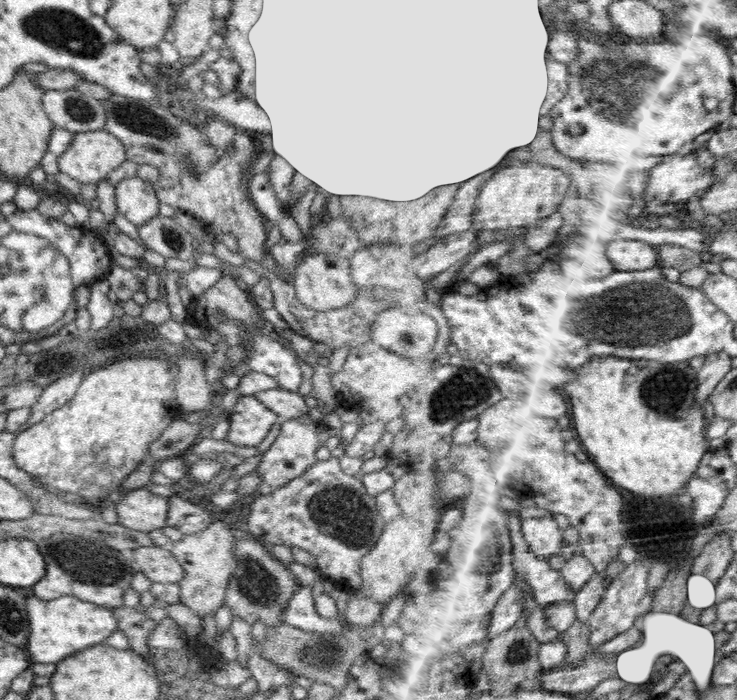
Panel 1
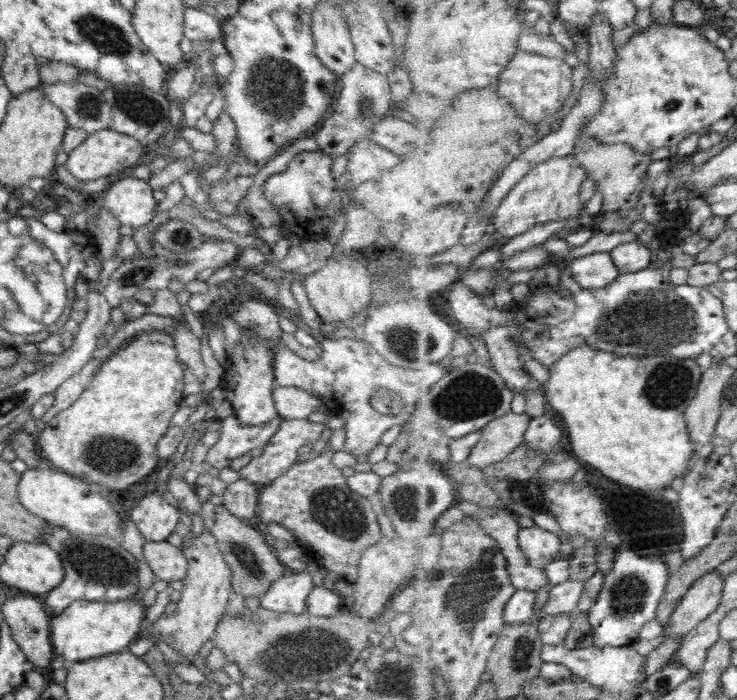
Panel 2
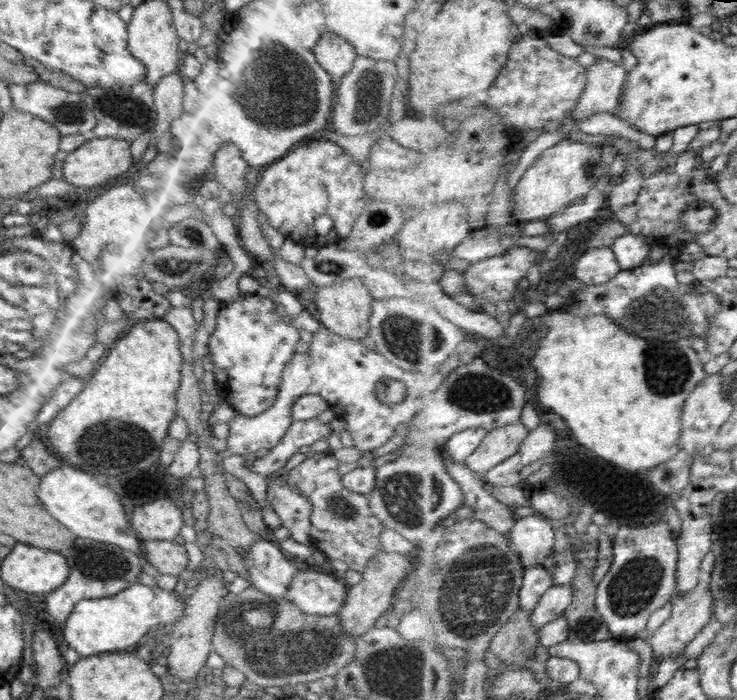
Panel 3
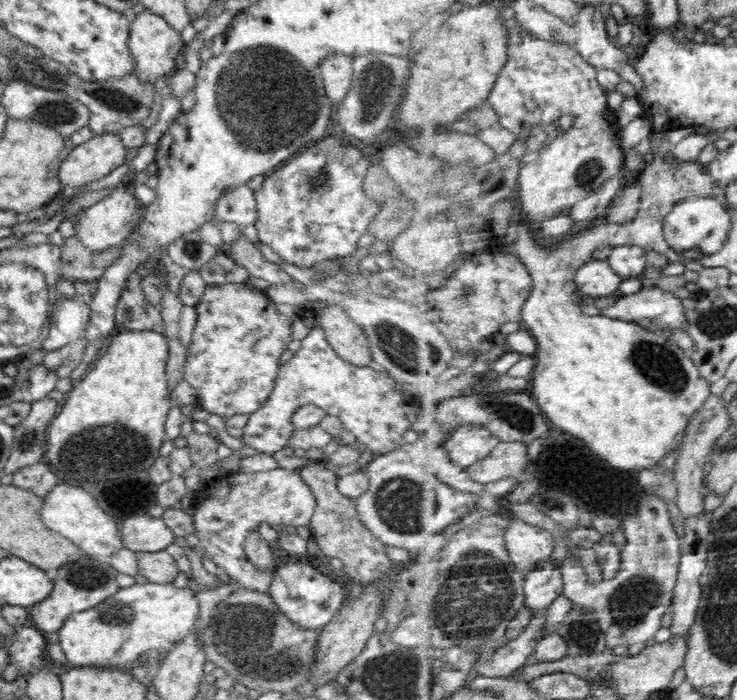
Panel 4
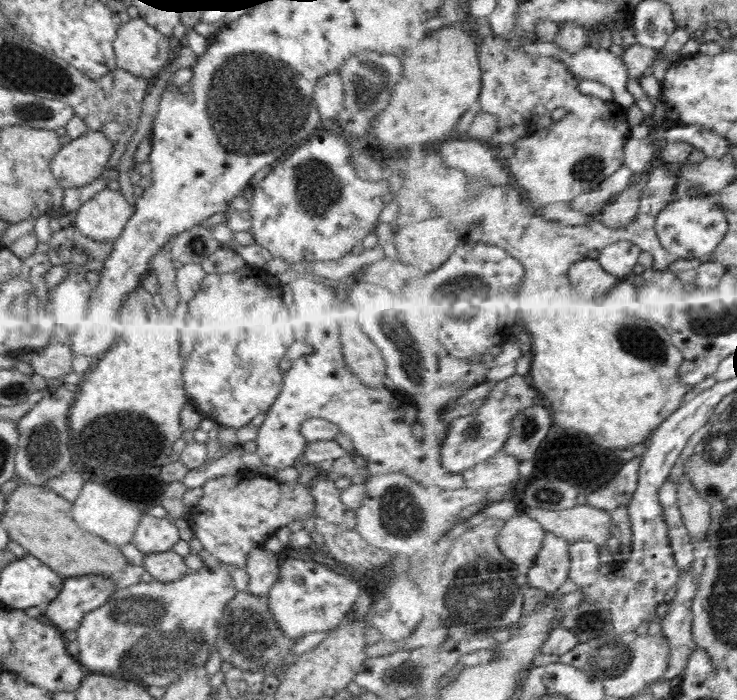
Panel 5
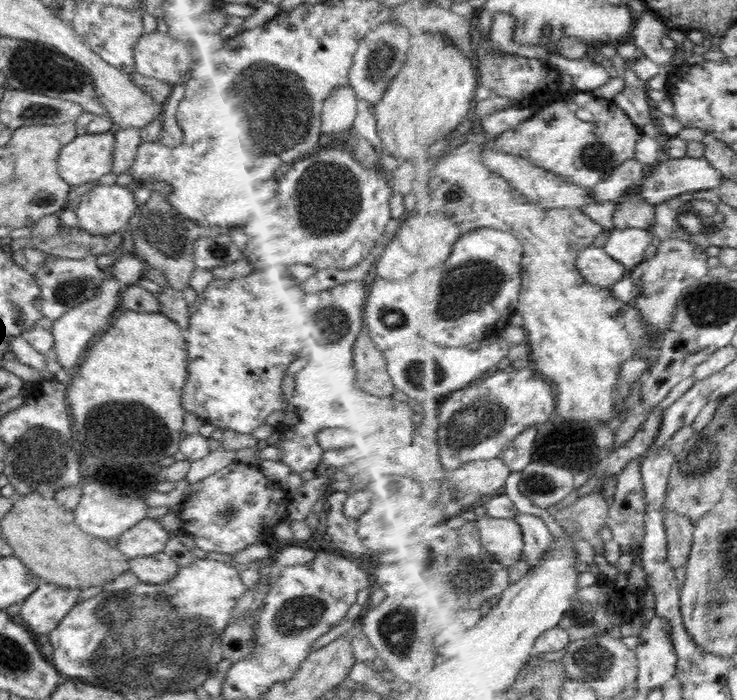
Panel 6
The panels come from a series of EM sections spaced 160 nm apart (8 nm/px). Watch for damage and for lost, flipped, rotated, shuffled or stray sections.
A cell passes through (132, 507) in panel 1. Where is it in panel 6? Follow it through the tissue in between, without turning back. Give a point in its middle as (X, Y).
(147, 539)

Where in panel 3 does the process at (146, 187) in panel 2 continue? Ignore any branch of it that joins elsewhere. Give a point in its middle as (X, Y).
(121, 214)

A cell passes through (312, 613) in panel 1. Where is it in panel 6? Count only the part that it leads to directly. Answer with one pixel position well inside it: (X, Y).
(232, 509)

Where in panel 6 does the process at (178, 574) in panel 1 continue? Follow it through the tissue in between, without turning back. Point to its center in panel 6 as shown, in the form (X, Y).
(157, 568)

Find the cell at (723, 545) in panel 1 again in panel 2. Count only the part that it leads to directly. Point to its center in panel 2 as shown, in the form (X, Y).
(707, 596)

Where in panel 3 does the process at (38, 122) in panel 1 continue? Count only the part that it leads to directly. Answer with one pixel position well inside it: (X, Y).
(22, 155)

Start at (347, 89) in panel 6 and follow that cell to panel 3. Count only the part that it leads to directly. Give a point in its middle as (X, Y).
(336, 54)

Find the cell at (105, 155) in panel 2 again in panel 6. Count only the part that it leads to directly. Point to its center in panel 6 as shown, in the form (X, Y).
(85, 160)

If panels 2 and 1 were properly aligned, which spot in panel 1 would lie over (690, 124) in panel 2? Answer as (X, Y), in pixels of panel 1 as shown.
(700, 129)

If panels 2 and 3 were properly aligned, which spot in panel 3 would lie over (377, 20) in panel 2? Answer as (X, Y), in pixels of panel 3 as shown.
(381, 14)

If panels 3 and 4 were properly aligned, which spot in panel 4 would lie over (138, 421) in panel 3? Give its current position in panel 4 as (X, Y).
(128, 432)

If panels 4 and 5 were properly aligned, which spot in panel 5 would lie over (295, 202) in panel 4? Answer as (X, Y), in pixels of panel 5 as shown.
(292, 197)

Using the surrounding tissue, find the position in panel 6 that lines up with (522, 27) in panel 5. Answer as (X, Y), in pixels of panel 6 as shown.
(516, 18)

